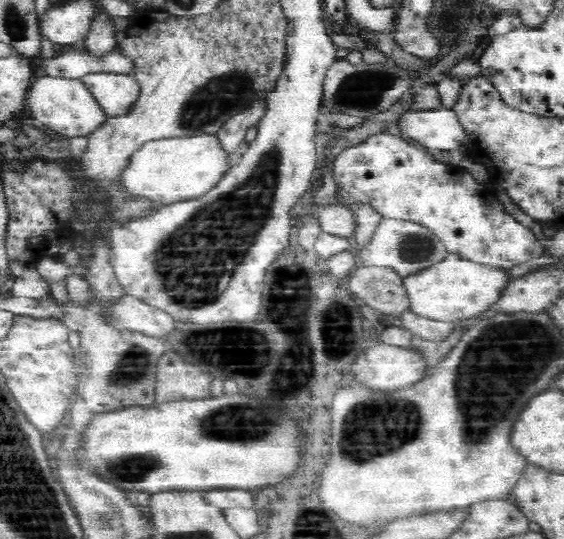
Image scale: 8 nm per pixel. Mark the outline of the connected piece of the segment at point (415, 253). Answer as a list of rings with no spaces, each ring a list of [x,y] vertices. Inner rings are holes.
[[[392,219],[381,220],[371,243],[366,248],[355,248],[354,244],[353,250],[360,255],[365,266],[394,269],[402,277],[412,275],[443,261],[449,252],[429,229],[411,221],[393,221]]]

